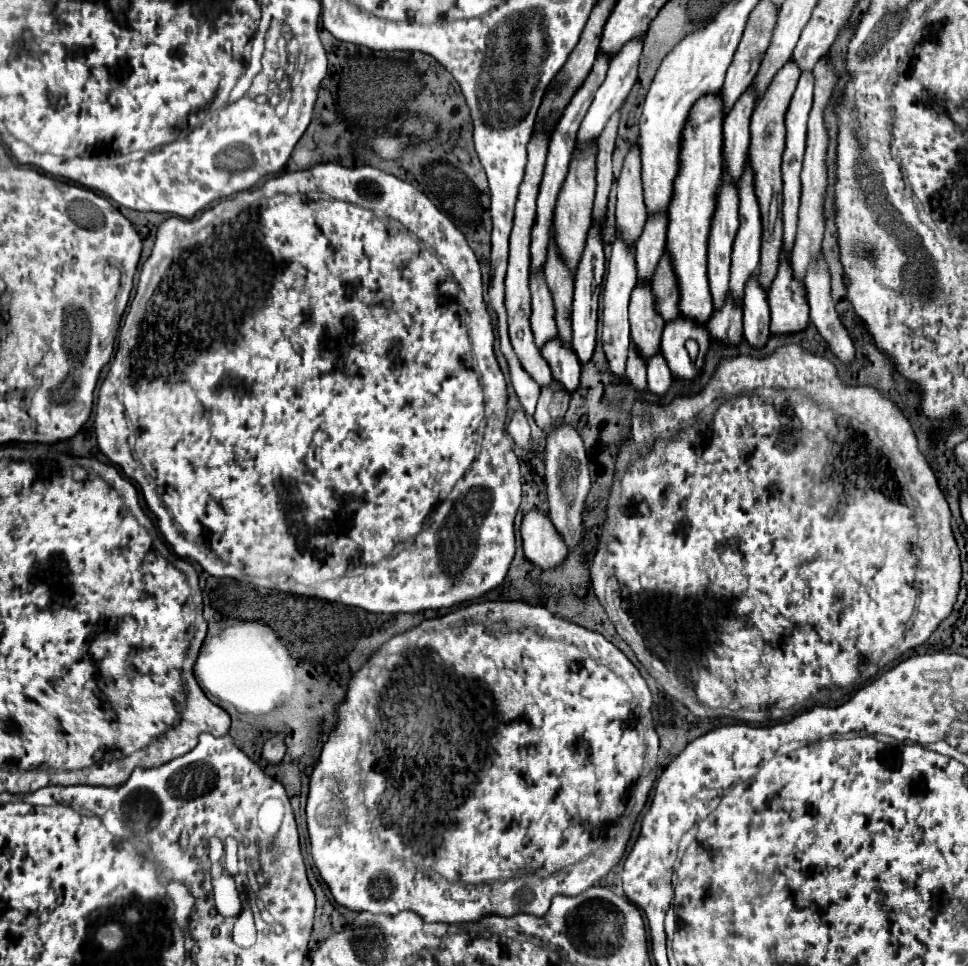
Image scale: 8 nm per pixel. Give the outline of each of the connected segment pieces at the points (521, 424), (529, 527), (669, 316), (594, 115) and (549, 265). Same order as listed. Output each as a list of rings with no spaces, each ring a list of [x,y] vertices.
[[[518,412],[518,414],[510,420],[510,424],[508,424],[506,430],[508,430],[508,434],[514,438],[514,442],[516,442],[518,448],[522,448],[522,450],[526,450],[526,452],[532,450],[530,426],[528,426],[528,422],[526,422],[526,418],[524,418],[522,412]]]
[[[530,510],[522,520],[520,532],[524,540],[524,554],[536,566],[552,568],[566,558],[568,546],[560,540],[560,534],[554,532],[546,512]]]
[[[664,252],[660,264],[656,266],[656,272],[652,276],[652,290],[656,294],[656,308],[662,314],[662,318],[666,322],[674,320],[680,314],[680,290],[676,286],[676,274],[672,272],[672,260],[668,252]]]
[[[628,44],[628,46],[624,46],[624,50],[620,50],[620,52],[612,58],[610,68],[608,68],[608,74],[606,74],[606,80],[604,80],[604,84],[598,88],[596,98],[594,98],[594,102],[592,102],[592,106],[590,106],[590,110],[588,110],[588,114],[586,114],[586,118],[582,120],[580,130],[578,130],[578,142],[580,142],[580,144],[588,144],[590,140],[596,140],[596,138],[600,136],[602,128],[606,126],[608,118],[624,104],[626,96],[630,94],[632,86],[634,86],[636,80],[638,80],[638,62],[640,62],[640,56],[642,56],[642,48],[644,48],[644,44]]]
[[[548,244],[548,256],[544,264],[544,274],[548,288],[554,298],[556,308],[556,326],[558,336],[570,344],[572,340],[572,328],[570,328],[570,314],[572,314],[572,296],[574,296],[574,276],[564,268],[564,260],[560,260],[560,252],[556,252],[556,246]]]

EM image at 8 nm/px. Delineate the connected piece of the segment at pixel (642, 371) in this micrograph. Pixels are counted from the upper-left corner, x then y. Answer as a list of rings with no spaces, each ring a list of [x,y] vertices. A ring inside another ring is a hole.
[[[632,346],[628,352],[626,376],[640,392],[646,390],[646,364],[644,364],[644,360],[640,360],[640,356],[636,356],[636,348],[632,348]]]

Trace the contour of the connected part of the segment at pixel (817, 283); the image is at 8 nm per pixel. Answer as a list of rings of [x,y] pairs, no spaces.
[[[822,252],[808,266],[804,282],[808,290],[810,320],[816,324],[824,340],[830,344],[830,350],[844,364],[850,364],[854,360],[854,344],[834,310],[834,302],[830,294],[830,270],[828,270],[828,262]]]

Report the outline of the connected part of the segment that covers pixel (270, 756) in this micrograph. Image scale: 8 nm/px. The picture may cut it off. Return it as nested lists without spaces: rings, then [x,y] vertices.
[[[276,734],[274,738],[270,738],[266,744],[264,744],[264,752],[262,756],[268,760],[268,762],[280,762],[286,754],[286,734]]]

